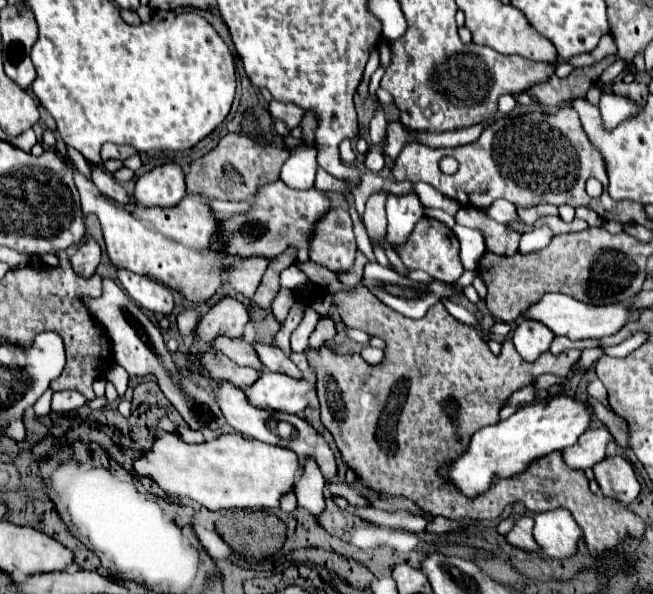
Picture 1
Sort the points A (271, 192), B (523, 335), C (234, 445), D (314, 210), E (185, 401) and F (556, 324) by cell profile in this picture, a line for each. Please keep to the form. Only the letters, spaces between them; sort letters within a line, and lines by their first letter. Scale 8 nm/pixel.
A D
B
C
E
F

